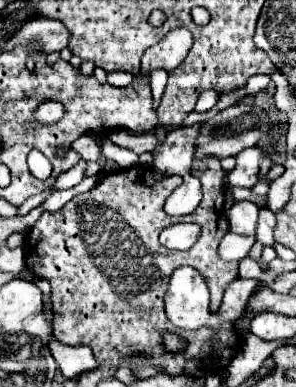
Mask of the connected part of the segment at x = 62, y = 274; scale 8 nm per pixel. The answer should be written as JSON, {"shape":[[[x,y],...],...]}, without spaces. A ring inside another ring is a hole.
{"shape":[[[206,156],[202,160],[194,158],[192,164],[192,176],[200,178],[204,182],[202,188],[202,202],[200,206],[188,214],[188,216],[168,216],[164,212],[164,202],[170,196],[170,192],[174,192],[174,188],[178,188],[182,184],[182,176],[164,176],[164,178],[156,178],[152,166],[144,166],[144,176],[140,168],[128,168],[128,170],[120,170],[114,174],[104,176],[90,192],[82,194],[80,200],[70,200],[64,210],[58,212],[42,212],[42,216],[38,218],[38,222],[28,230],[26,240],[24,240],[24,260],[26,260],[26,268],[36,276],[36,278],[46,278],[52,286],[52,312],[54,312],[54,334],[58,336],[60,342],[70,344],[70,346],[78,346],[78,344],[86,344],[94,350],[94,356],[100,364],[114,364],[126,356],[126,354],[136,354],[138,350],[146,348],[146,354],[154,356],[154,364],[156,366],[166,366],[170,368],[170,354],[164,352],[162,348],[162,334],[176,334],[180,338],[186,340],[186,358],[202,358],[202,360],[222,360],[222,366],[208,366],[210,370],[222,370],[230,364],[230,360],[236,354],[236,348],[240,346],[238,336],[234,332],[232,326],[224,326],[220,332],[220,338],[214,340],[214,334],[208,326],[202,326],[198,330],[180,330],[174,324],[168,322],[166,312],[164,312],[164,290],[170,278],[170,272],[182,264],[194,266],[200,270],[200,274],[208,280],[210,286],[210,312],[216,312],[216,308],[220,306],[224,288],[228,282],[232,282],[238,276],[238,264],[228,264],[222,262],[218,258],[218,242],[222,240],[222,236],[228,232],[228,224],[226,224],[226,210],[224,210],[224,178],[228,176],[228,172],[224,172],[224,168],[220,166],[220,160],[216,156]],[[176,222],[196,222],[202,226],[202,244],[194,244],[188,252],[174,252],[164,248],[158,242],[158,234],[162,232],[162,228],[176,224]],[[122,346],[122,354],[114,354],[114,350]]]}

